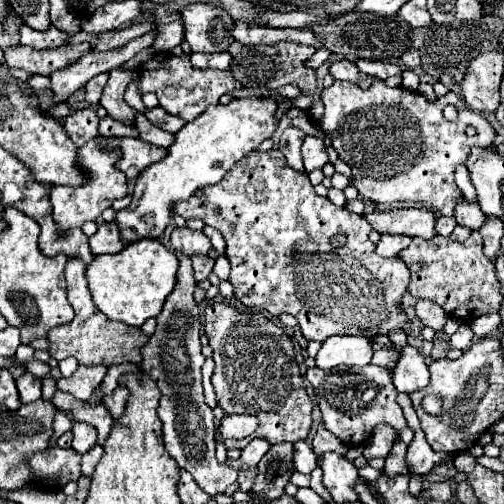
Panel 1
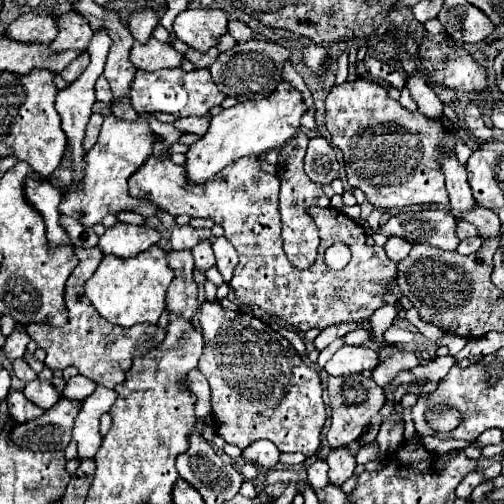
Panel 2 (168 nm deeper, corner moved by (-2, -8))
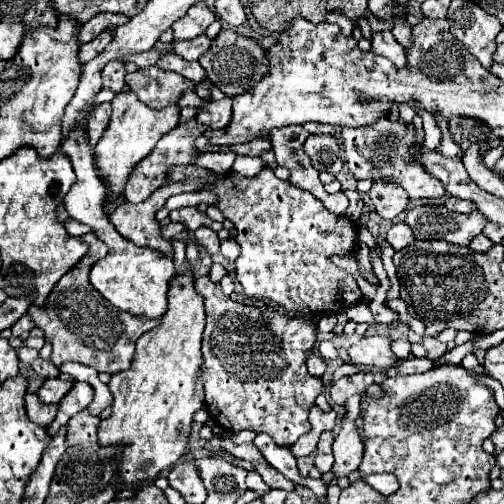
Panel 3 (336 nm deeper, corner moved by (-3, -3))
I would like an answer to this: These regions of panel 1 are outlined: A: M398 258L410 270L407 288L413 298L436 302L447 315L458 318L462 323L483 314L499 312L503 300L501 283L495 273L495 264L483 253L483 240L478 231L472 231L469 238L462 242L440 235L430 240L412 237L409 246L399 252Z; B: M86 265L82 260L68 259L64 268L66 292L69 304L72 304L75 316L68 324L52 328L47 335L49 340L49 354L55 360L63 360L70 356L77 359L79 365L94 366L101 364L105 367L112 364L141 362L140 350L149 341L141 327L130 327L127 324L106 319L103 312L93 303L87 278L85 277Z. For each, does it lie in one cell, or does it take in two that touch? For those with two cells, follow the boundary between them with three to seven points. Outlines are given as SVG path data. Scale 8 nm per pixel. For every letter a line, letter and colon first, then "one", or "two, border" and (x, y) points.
A: one
B: one

